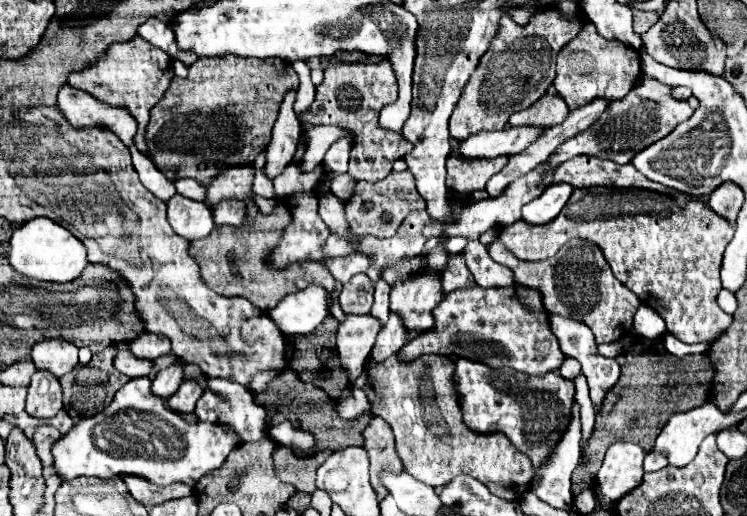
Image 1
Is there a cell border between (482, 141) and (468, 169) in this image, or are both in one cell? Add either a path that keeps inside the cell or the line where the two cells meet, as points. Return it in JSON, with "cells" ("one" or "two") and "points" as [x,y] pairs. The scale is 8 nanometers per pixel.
{"cells":"two","points":[[459,142],[459,152],[461,153],[461,156],[464,156],[468,159],[491,159],[502,155],[509,157]]}

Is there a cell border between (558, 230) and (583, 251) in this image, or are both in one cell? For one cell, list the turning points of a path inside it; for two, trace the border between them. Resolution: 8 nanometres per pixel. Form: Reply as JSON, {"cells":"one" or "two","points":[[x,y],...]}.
{"cells":"two","points":[[508,250],[521,260],[541,261],[555,256],[572,239],[588,240],[601,249],[615,278],[626,286]]}

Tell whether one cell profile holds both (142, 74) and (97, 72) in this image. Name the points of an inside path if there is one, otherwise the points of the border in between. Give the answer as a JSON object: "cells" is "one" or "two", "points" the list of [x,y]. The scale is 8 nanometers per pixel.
{"cells":"one","points":[[120,73]]}

